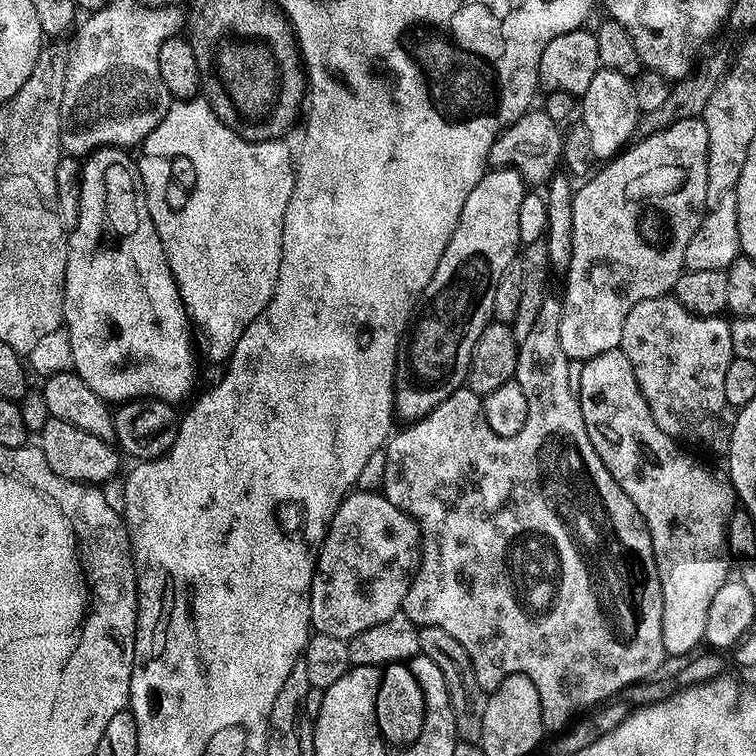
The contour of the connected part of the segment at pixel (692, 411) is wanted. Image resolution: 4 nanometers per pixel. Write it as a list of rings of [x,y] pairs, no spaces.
[[[672,294],[646,298],[646,302],[638,302],[638,306],[626,314],[620,343],[626,358],[630,358],[630,366],[634,366],[634,378],[638,378],[638,386],[650,406],[650,414],[654,422],[658,422],[658,430],[685,445],[697,444],[708,452],[720,454],[728,451],[734,419],[734,410],[726,402],[726,370],[734,358],[731,323],[724,319],[723,315],[695,316]]]

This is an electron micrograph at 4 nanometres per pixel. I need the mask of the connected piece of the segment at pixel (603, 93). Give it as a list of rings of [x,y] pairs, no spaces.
[[[605,67],[594,74],[578,104],[579,119],[590,134],[590,143],[600,162],[611,160],[637,135],[641,115],[635,83],[629,77]]]

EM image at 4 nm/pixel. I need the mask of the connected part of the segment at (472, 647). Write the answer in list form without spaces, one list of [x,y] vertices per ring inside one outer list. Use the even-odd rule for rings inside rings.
[[[552,294],[545,295],[542,302],[542,310],[538,310],[538,318],[534,318],[534,327],[530,334],[519,341],[518,362],[516,363],[516,376],[522,386],[522,394],[528,399],[528,413],[526,414],[526,426],[518,430],[513,436],[494,436],[483,434],[482,420],[479,415],[468,416],[464,409],[463,395],[457,394],[446,398],[434,410],[430,410],[425,416],[413,420],[404,429],[397,431],[389,439],[382,452],[384,461],[384,483],[382,495],[398,510],[402,510],[407,516],[412,517],[420,527],[420,562],[413,575],[412,584],[406,590],[404,607],[402,611],[410,622],[414,622],[420,628],[426,626],[438,626],[438,630],[446,630],[446,634],[452,635],[460,643],[462,650],[470,654],[470,662],[474,666],[474,674],[484,691],[491,694],[507,676],[522,674],[534,682],[534,690],[538,690],[538,698],[542,706],[542,722],[545,733],[559,734],[565,731],[568,719],[579,708],[588,708],[591,704],[600,704],[611,696],[619,694],[623,688],[644,680],[661,671],[666,657],[664,643],[662,642],[662,586],[656,569],[654,558],[654,546],[648,533],[648,523],[638,514],[638,506],[626,498],[622,486],[614,482],[610,470],[598,458],[590,438],[586,434],[586,422],[582,418],[582,410],[577,393],[570,390],[570,361],[566,350],[562,350],[560,341],[560,327],[562,326],[562,310],[564,309],[561,297]],[[552,496],[604,496],[604,560],[596,560],[596,532],[592,532],[592,520],[584,516],[588,508],[580,508],[580,516],[576,516],[576,504],[552,504]]]

